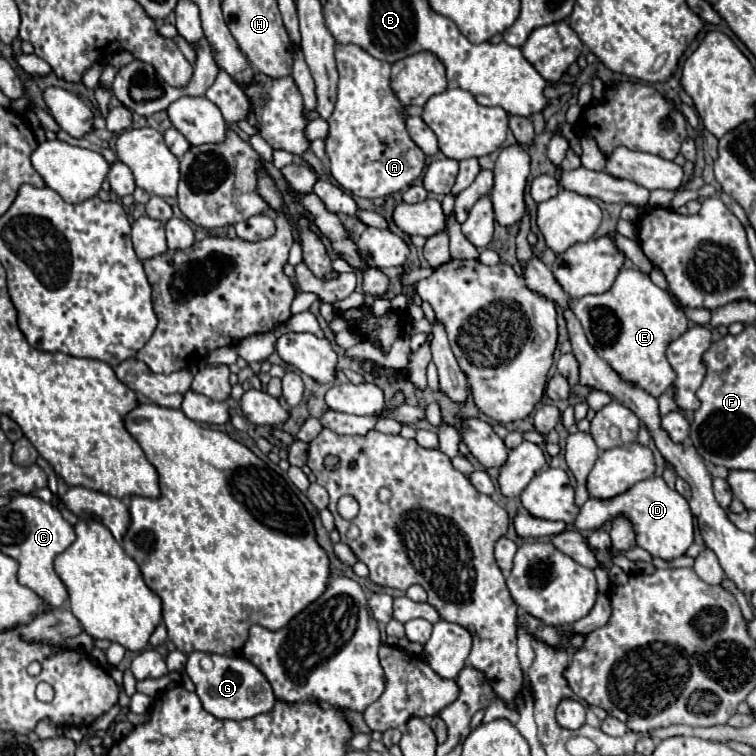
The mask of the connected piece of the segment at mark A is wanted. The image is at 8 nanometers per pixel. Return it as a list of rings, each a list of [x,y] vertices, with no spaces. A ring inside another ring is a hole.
[[[352,44],[336,46],[336,62],[340,72],[338,100],[332,116],[328,118],[330,134],[326,138],[326,154],[330,158],[332,176],[344,190],[350,190],[352,194],[362,198],[390,196],[398,190],[408,188],[418,176],[422,176],[426,166],[426,154],[412,142],[404,128],[404,106],[390,88],[390,64],[368,56],[368,52]]]

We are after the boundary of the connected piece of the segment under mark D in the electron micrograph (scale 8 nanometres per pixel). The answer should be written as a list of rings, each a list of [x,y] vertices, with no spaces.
[[[660,476],[640,480],[632,488],[628,488],[624,494],[618,494],[608,500],[588,498],[586,504],[580,508],[580,514],[576,516],[574,526],[578,530],[596,530],[596,528],[602,528],[608,520],[614,520],[614,514],[624,514],[630,520],[636,532],[638,546],[648,550],[656,558],[672,560],[672,558],[684,556],[684,552],[694,540],[694,518],[688,502],[676,490],[668,488]]]

